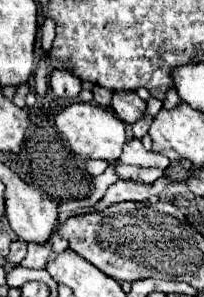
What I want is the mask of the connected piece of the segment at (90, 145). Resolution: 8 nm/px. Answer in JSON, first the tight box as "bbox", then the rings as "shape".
{"bbox":[55,101,125,163],"shape":[[[75,101],[67,107],[63,107],[55,115],[55,127],[59,133],[65,135],[71,149],[87,159],[105,159],[109,163],[117,161],[121,155],[121,147],[125,143],[125,123],[117,119],[117,115],[111,109],[99,107],[95,103],[81,103]]]}

